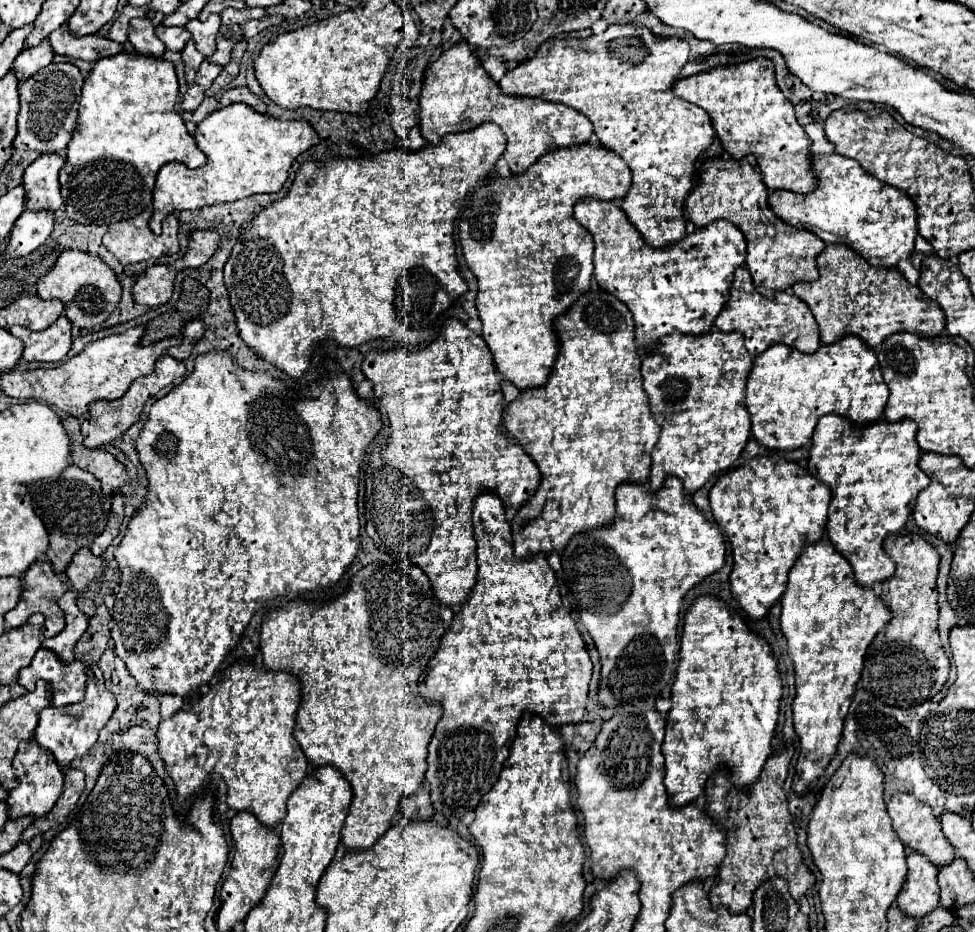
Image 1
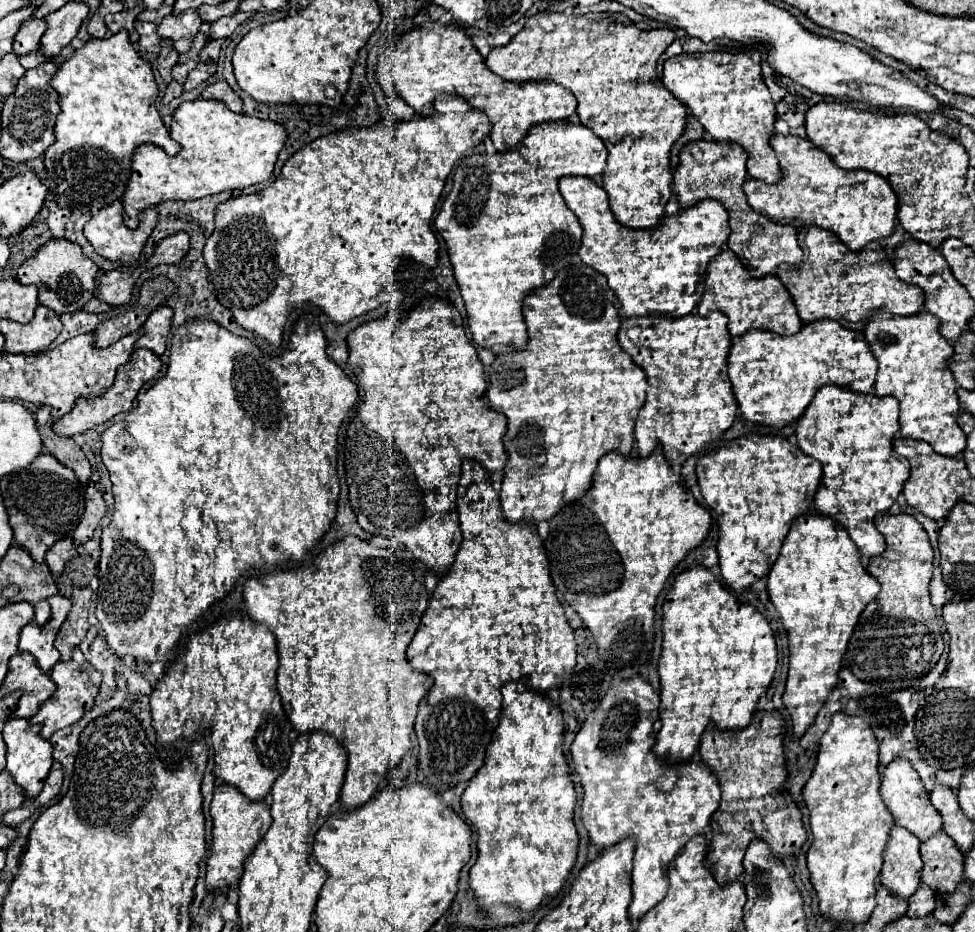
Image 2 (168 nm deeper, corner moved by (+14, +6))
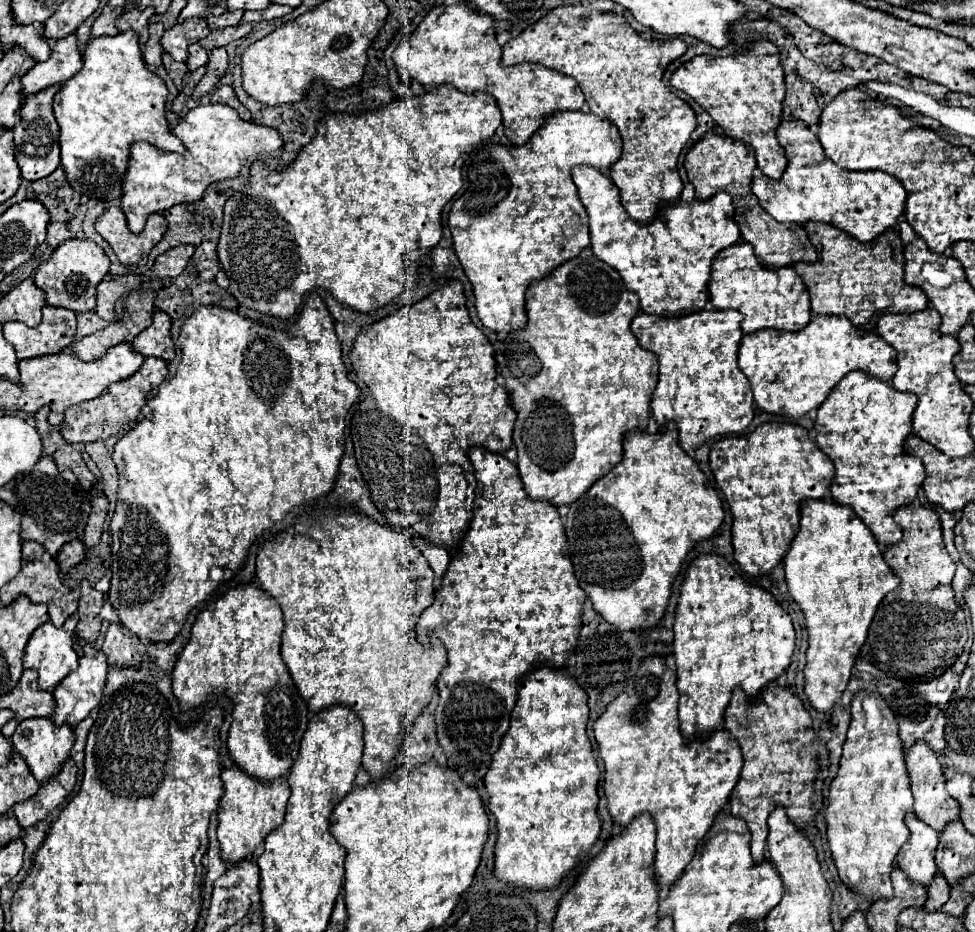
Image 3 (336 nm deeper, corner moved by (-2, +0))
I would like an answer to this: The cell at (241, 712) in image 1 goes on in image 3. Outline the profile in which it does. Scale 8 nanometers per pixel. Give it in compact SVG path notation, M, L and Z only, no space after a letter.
M252 582L230 588L204 604L192 626L190 640L180 652L172 672L172 688L176 698L180 700L182 710L204 704L210 692L224 692L232 700L232 726L228 736L230 756L244 772L248 772L250 776L258 776L260 780L288 776L290 766L298 756L304 730L308 726L308 706L302 700L280 656L282 630L282 610L272 596L266 596L266 592Z

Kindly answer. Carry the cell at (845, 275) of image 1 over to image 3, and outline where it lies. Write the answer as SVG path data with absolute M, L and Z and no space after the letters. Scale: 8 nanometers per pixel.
M806 222L804 230L810 242L816 246L818 260L812 264L796 262L794 270L802 276L810 292L814 314L844 314L854 326L874 330L876 320L886 312L910 314L928 306L926 294L920 288L904 282L904 244L896 228L890 228L868 244L858 242L840 228L822 222Z

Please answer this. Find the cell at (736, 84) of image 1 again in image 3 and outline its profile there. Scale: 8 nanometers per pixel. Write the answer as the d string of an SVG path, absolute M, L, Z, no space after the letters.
M750 50L718 58L694 56L672 74L670 84L696 100L730 138L750 144L756 152L756 162L764 176L776 180L782 176L786 168L786 156L776 140L776 128L782 116L786 86L780 56L756 56Z

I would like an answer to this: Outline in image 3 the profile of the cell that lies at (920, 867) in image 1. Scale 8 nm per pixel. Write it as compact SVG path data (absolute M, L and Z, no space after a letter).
M908 812L906 826L910 828L910 838L900 848L900 854L896 856L896 864L910 880L916 880L922 886L926 886L938 870L934 862L934 852L940 834L928 828L928 824L924 824L914 812Z

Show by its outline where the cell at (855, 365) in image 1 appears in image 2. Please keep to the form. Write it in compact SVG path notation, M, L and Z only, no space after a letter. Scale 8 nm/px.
M834 320L806 324L792 336L750 330L732 344L728 354L728 376L742 416L772 430L782 430L796 422L814 394L826 384L870 394L876 368L878 364L864 342L864 334L848 330Z

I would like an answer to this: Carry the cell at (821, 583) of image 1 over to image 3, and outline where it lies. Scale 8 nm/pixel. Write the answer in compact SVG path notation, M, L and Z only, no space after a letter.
M802 500L800 504L800 530L794 538L794 544L784 556L784 570L786 570L786 584L792 598L798 602L806 616L808 628L808 650L806 650L806 686L804 692L810 704L818 712L828 712L834 702L840 700L850 674L856 662L856 656L868 636L870 622L876 614L880 600L894 588L898 588L900 578L894 576L882 552L876 544L876 538L864 526L864 522L848 508L828 500Z

